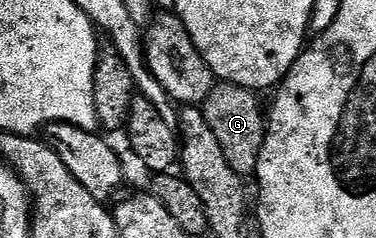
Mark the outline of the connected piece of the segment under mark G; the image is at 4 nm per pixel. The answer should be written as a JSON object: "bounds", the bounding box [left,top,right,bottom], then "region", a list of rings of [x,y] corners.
{"bounds":[203,81,267,176],"region":[[[218,81],[203,103],[205,119],[207,124],[211,124],[211,132],[215,132],[215,140],[219,140],[223,148],[223,156],[227,156],[227,164],[242,176],[256,175],[259,152],[267,133],[267,114],[263,106],[261,110],[261,102],[257,98],[260,97],[254,91]]]}

